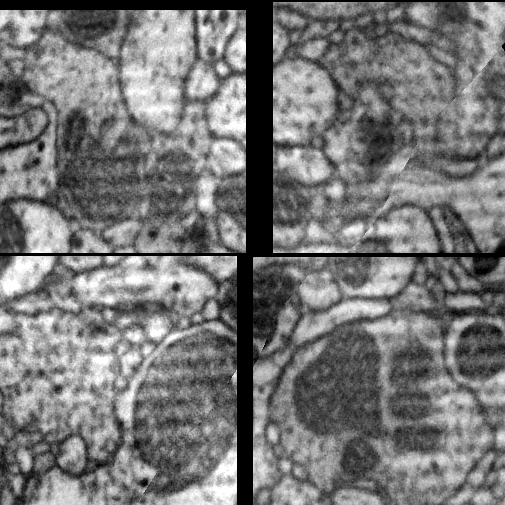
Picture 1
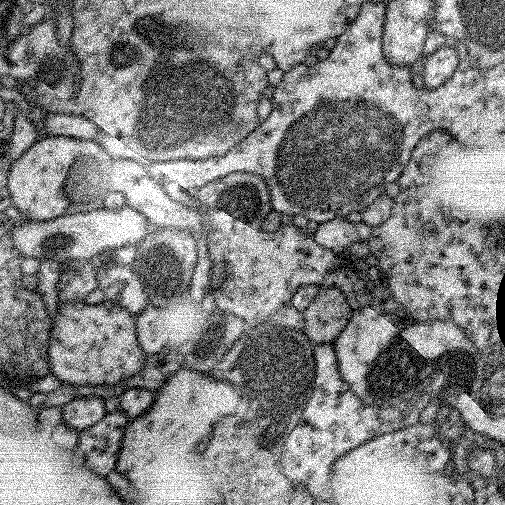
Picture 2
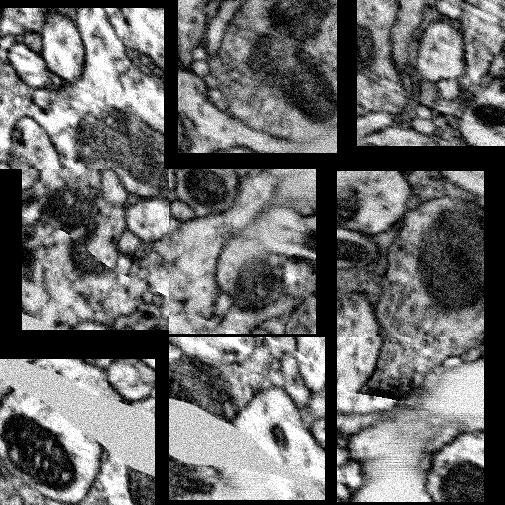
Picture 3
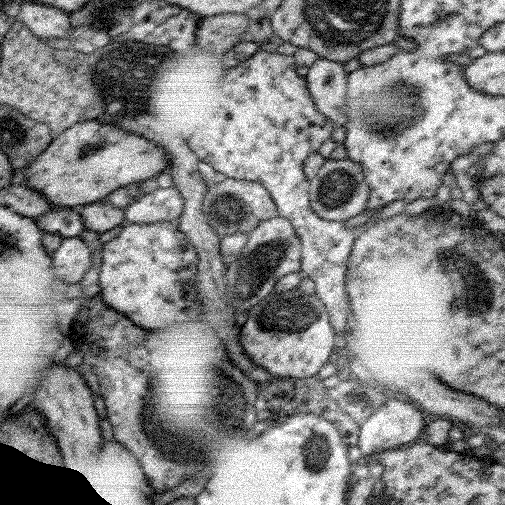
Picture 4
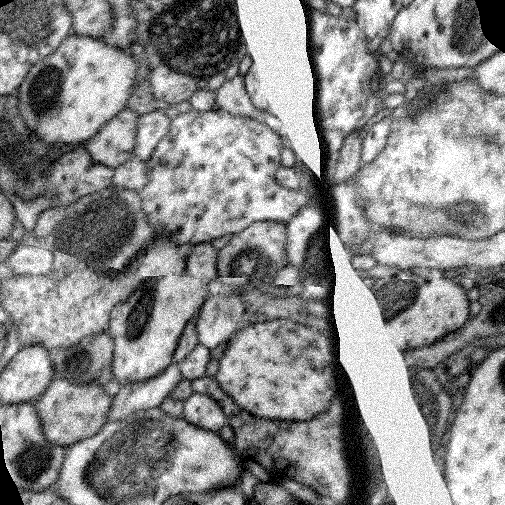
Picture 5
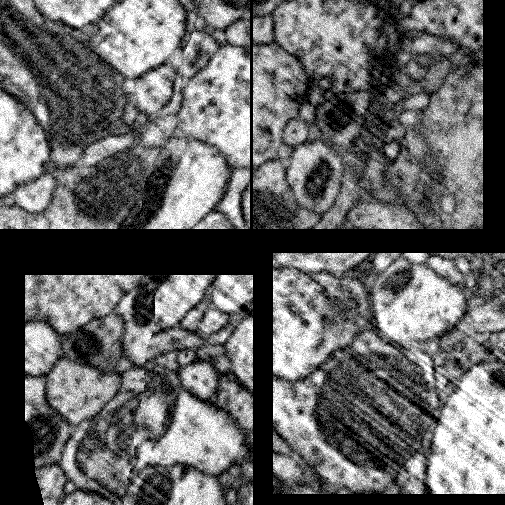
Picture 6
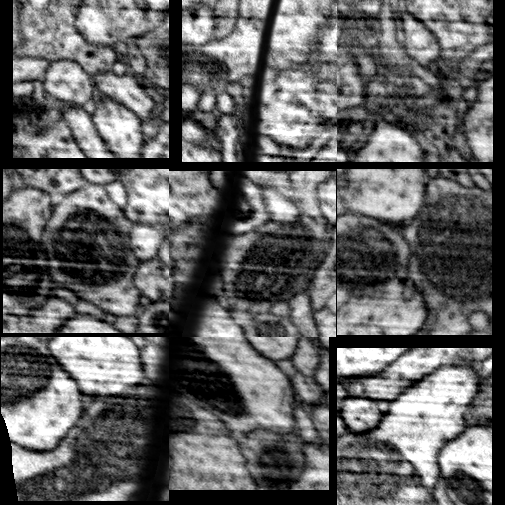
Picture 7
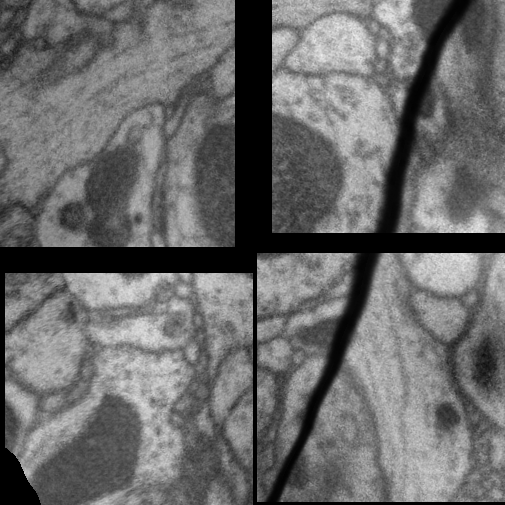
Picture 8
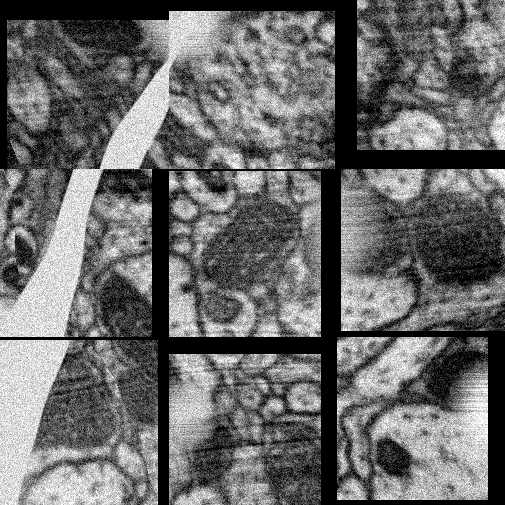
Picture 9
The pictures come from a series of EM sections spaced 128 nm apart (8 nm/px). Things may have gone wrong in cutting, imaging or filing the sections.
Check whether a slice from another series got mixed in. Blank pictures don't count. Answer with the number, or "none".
8

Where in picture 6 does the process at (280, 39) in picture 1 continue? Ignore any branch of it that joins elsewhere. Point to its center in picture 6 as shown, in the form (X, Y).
(200, 379)

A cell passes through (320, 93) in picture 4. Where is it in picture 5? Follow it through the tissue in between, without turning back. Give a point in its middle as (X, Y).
(234, 96)

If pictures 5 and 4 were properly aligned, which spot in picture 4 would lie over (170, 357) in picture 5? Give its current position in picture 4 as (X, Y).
(95, 199)

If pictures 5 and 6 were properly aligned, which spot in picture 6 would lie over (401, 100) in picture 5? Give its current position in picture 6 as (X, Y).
(427, 80)

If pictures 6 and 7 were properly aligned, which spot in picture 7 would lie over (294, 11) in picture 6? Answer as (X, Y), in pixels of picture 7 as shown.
(141, 201)

